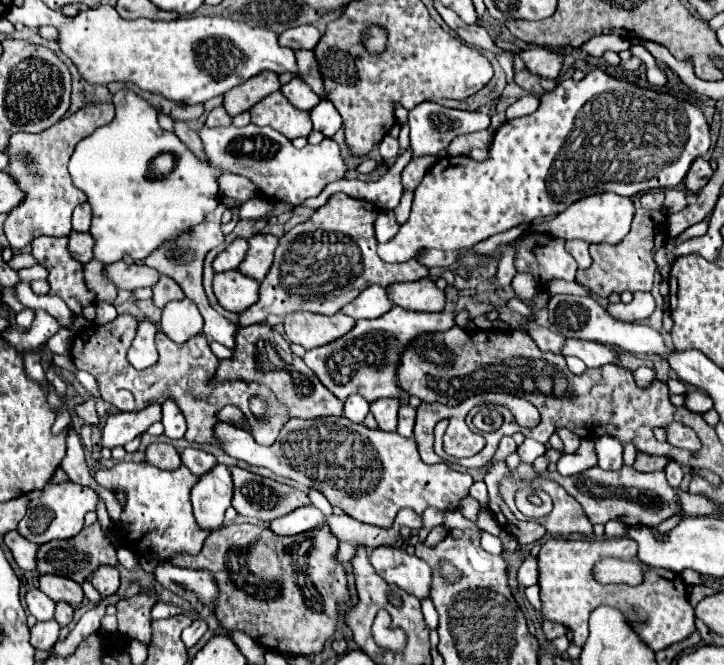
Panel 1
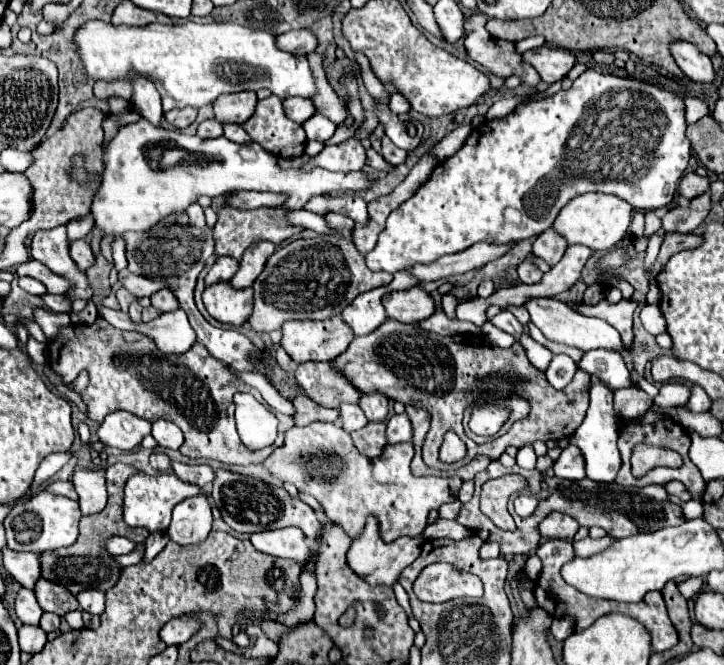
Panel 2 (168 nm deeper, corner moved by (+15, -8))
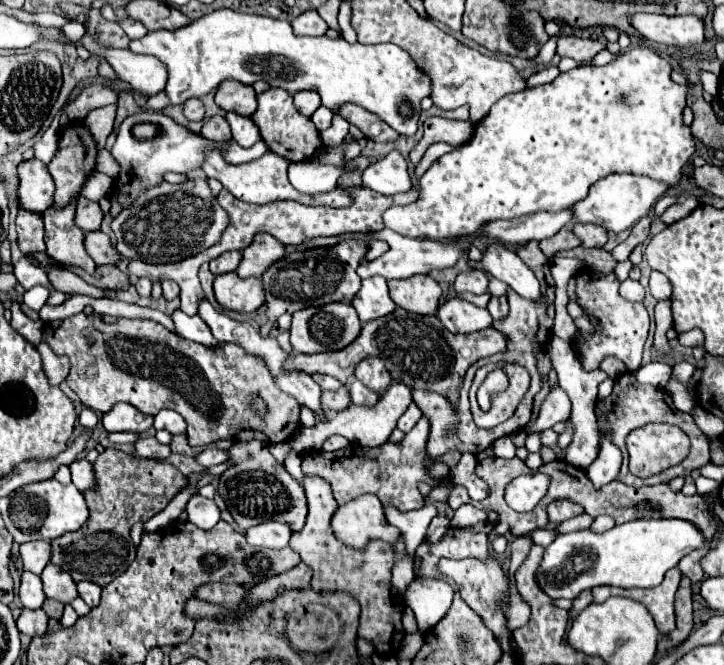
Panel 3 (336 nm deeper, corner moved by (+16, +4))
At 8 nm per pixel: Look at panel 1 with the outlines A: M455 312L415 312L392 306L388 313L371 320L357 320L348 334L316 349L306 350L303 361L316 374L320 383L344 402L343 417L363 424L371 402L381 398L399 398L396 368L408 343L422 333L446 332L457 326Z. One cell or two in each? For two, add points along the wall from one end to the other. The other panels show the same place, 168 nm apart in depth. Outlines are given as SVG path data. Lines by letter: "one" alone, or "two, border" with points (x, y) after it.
A: two, border (345, 402), (353, 392), (358, 392), (370, 402)

